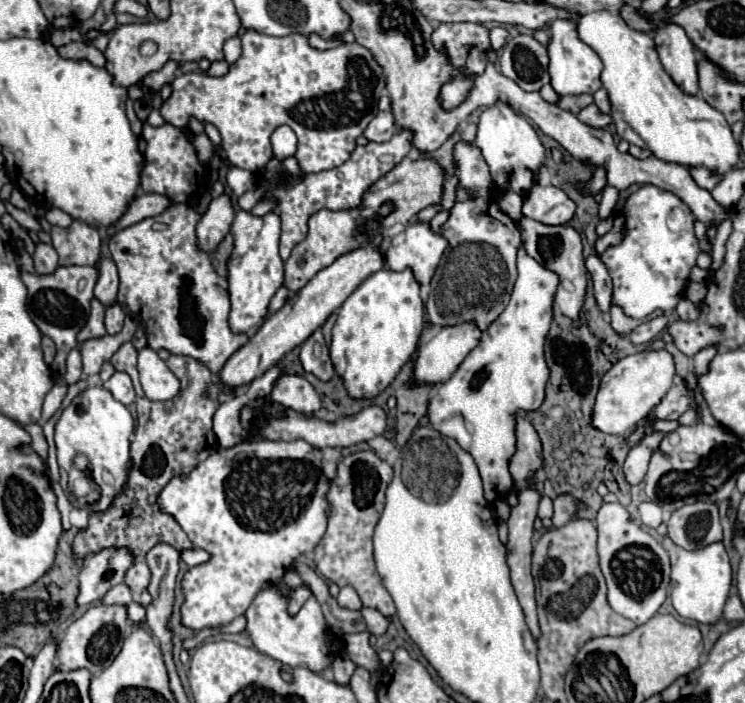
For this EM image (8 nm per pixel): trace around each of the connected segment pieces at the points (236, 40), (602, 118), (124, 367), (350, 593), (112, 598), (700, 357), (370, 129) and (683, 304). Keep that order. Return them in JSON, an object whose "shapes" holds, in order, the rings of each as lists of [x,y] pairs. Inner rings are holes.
{"shapes":[[[[232,37],[224,43],[224,55],[226,55],[226,63],[234,63],[238,59],[238,55],[242,53],[240,47],[240,37]]],[[[596,105],[584,107],[584,109],[578,113],[578,119],[582,119],[582,121],[584,121],[586,125],[590,125],[590,127],[608,127],[610,121],[612,121],[608,115],[600,113]]],[[[132,343],[120,345],[120,349],[112,355],[110,361],[112,361],[112,365],[116,367],[116,371],[124,371],[124,373],[130,375],[130,379],[134,379],[134,377],[132,377],[132,363],[136,361],[136,349],[134,349]],[[118,363],[120,363],[120,369],[118,369]]],[[[342,587],[340,593],[338,593],[338,597],[336,597],[336,601],[344,609],[356,609],[356,611],[362,609],[362,603],[358,599],[358,593],[352,587]]],[[[122,583],[118,587],[112,587],[104,599],[102,599],[104,605],[130,605],[132,603],[132,591]]],[[[710,345],[710,347],[700,349],[700,351],[694,355],[694,369],[692,369],[694,379],[698,379],[700,375],[708,373],[708,365],[710,365],[710,361],[714,359],[716,353],[718,353],[718,347],[716,347],[716,345]]],[[[380,111],[370,123],[368,127],[364,129],[364,137],[368,141],[374,141],[374,143],[384,143],[388,141],[392,135],[396,133],[396,127],[394,127],[394,117],[390,111]]],[[[680,299],[680,303],[678,303],[678,307],[676,307],[676,313],[678,313],[678,317],[682,319],[682,321],[694,321],[694,319],[698,319],[698,315],[700,315],[700,307],[696,305],[696,303],[692,303],[690,299]]]]}

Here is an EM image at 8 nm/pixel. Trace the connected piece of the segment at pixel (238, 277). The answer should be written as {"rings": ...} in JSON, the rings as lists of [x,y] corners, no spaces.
{"rings":[[[238,209],[232,223],[234,249],[228,257],[228,293],[230,293],[230,329],[236,333],[248,333],[252,327],[258,327],[264,317],[270,299],[282,287],[284,281],[284,261],[278,253],[280,243],[280,217],[276,213],[266,213],[262,217],[252,215],[250,211]]]}

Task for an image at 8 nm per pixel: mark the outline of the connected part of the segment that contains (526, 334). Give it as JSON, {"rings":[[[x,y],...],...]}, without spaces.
{"rings":[[[520,247],[520,251],[518,251],[518,279],[516,279],[516,285],[514,285],[514,291],[512,291],[512,297],[510,297],[508,307],[502,311],[502,315],[500,315],[486,331],[482,331],[480,343],[478,343],[478,345],[468,353],[468,357],[460,363],[458,371],[452,375],[452,379],[448,379],[446,383],[440,383],[440,385],[436,385],[436,387],[432,389],[434,395],[432,395],[430,401],[428,401],[428,419],[430,419],[432,427],[434,427],[436,431],[440,431],[442,435],[456,439],[458,445],[474,457],[474,461],[476,461],[476,465],[478,465],[478,471],[480,471],[480,477],[482,477],[482,483],[484,483],[484,497],[486,497],[488,503],[494,503],[494,501],[498,501],[498,499],[506,499],[508,493],[510,493],[510,489],[512,489],[512,477],[510,477],[510,471],[508,471],[508,461],[510,461],[510,457],[512,457],[514,451],[516,451],[516,415],[518,415],[518,411],[520,411],[520,409],[522,409],[522,411],[536,411],[536,409],[542,405],[542,401],[544,401],[544,389],[546,389],[546,383],[548,383],[548,377],[550,377],[550,369],[548,369],[546,359],[544,359],[544,343],[546,343],[546,335],[548,335],[550,323],[552,323],[552,305],[554,305],[556,289],[558,289],[558,275],[556,275],[554,271],[546,269],[546,267],[544,267],[542,263],[538,263],[536,259],[532,259],[532,257]]]}

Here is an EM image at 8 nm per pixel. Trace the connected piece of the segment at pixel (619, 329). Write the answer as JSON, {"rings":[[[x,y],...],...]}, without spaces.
{"rings":[[[612,305],[610,309],[610,317],[612,317],[612,329],[618,333],[618,335],[628,335],[632,329],[636,329],[642,321],[640,319],[632,319],[632,317],[626,317],[622,313],[620,307]]]}

